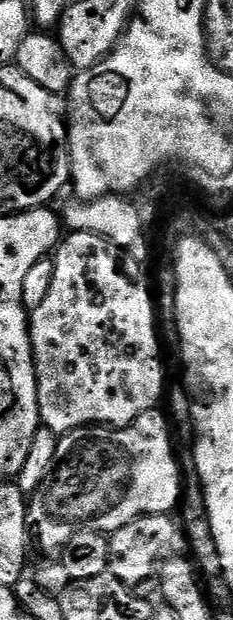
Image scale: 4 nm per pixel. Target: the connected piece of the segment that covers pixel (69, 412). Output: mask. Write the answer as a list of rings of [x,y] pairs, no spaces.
[[[70,233],[61,238],[60,244],[57,246],[56,252],[53,254],[54,274],[52,275],[52,287],[48,291],[48,296],[44,298],[44,303],[40,303],[40,307],[36,307],[28,317],[30,322],[30,345],[34,348],[34,374],[36,375],[36,387],[38,388],[38,416],[41,424],[47,429],[51,429],[56,434],[64,434],[73,429],[79,429],[85,425],[109,425],[111,427],[121,427],[123,425],[131,425],[140,415],[157,410],[159,408],[158,400],[163,400],[164,385],[162,389],[162,353],[158,350],[158,329],[154,326],[154,301],[150,298],[150,285],[146,282],[146,273],[143,262],[132,259],[132,255],[128,255],[120,247],[116,247],[108,239],[104,239],[95,233]]]

